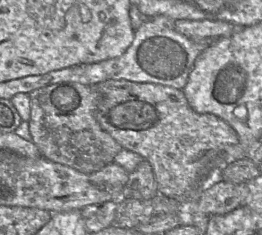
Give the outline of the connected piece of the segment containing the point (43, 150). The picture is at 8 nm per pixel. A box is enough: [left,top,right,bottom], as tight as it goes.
[29,82,121,175]

